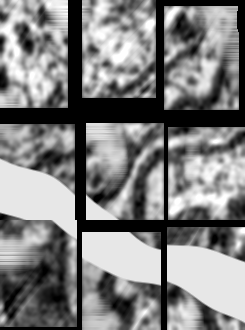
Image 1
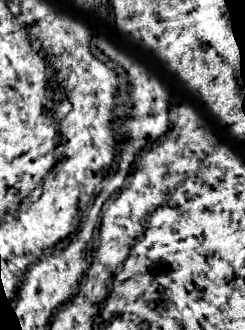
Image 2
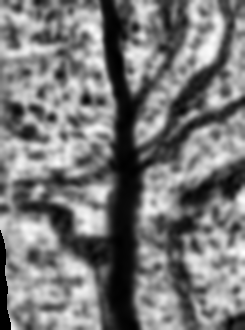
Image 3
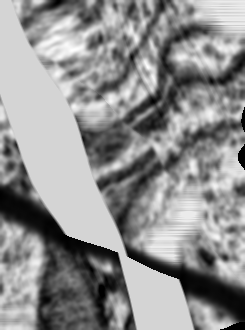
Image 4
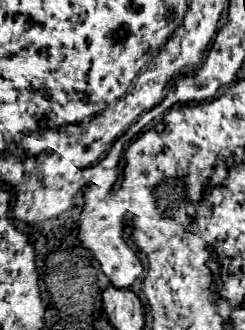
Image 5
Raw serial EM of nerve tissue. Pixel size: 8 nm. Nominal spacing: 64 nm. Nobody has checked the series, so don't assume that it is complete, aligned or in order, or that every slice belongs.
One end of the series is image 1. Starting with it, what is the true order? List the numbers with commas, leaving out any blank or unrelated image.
1, 5, 3, 2, 4

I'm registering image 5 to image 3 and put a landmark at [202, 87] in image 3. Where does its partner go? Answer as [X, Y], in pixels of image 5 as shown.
[195, 61]

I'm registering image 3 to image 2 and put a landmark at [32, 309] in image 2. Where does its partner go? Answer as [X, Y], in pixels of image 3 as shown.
[242, 68]

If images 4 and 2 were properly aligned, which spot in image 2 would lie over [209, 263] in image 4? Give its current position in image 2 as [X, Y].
[43, 106]

